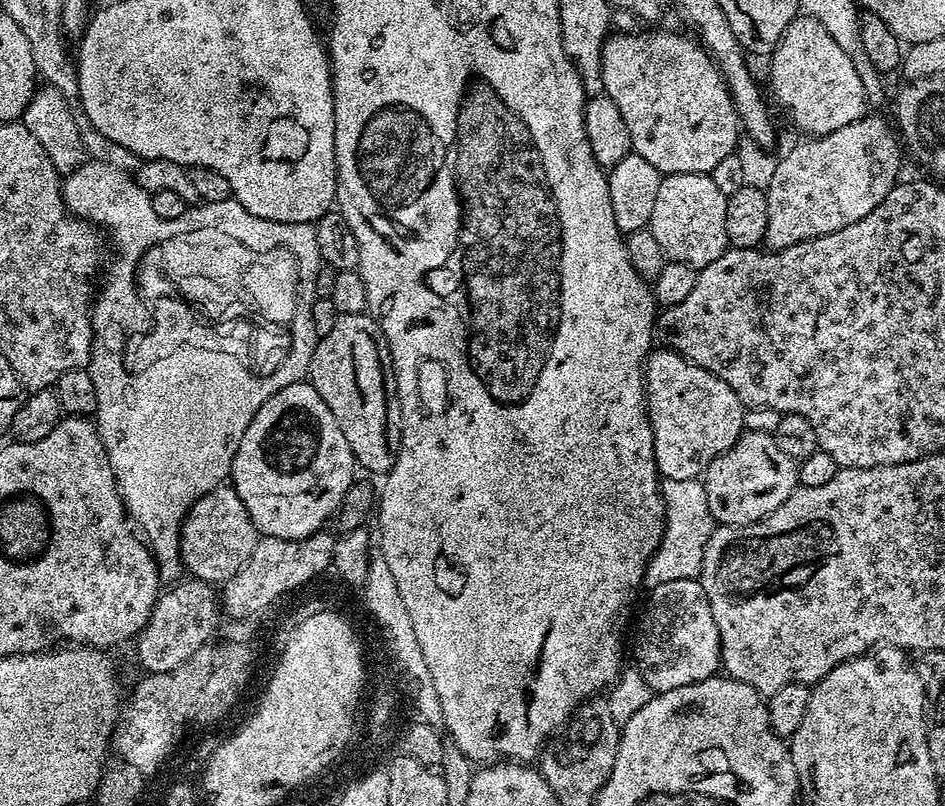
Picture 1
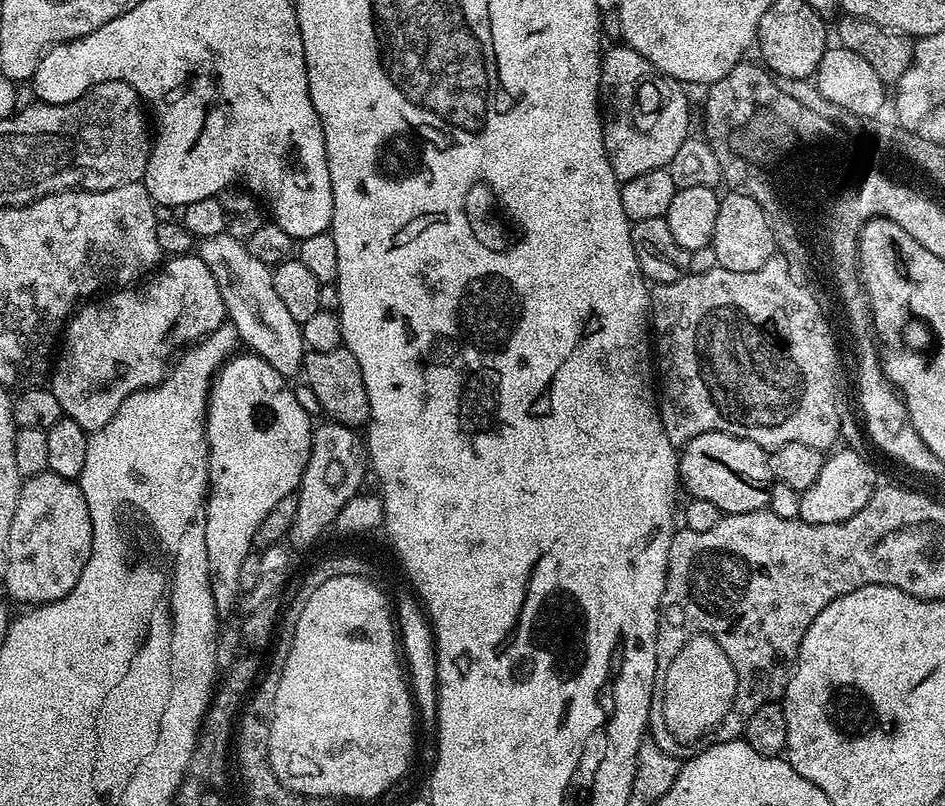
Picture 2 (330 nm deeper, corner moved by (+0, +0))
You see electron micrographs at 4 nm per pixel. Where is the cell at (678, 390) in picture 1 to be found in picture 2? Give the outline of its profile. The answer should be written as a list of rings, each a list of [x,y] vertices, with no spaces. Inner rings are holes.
[[[703,432],[683,445],[678,456],[680,484],[694,500],[714,502],[721,514],[733,516],[747,512],[762,512],[769,507],[774,483],[770,474],[768,452],[758,442],[721,432]]]

